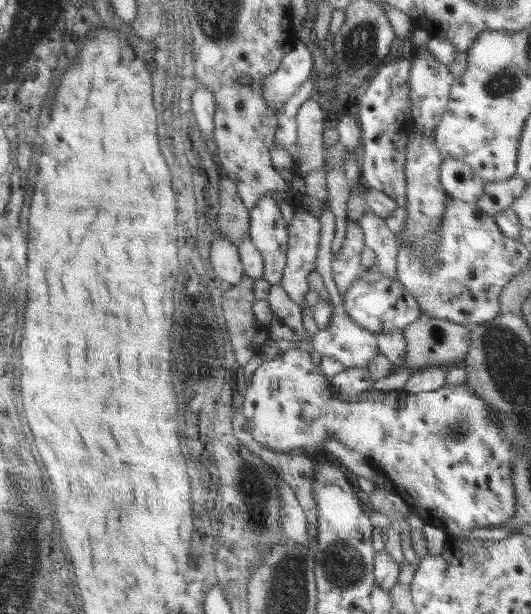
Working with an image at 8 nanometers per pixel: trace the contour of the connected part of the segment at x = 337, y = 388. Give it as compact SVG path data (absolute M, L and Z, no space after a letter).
M367 367L344 368L329 378L329 387L339 400L357 402L372 391L375 381Z

